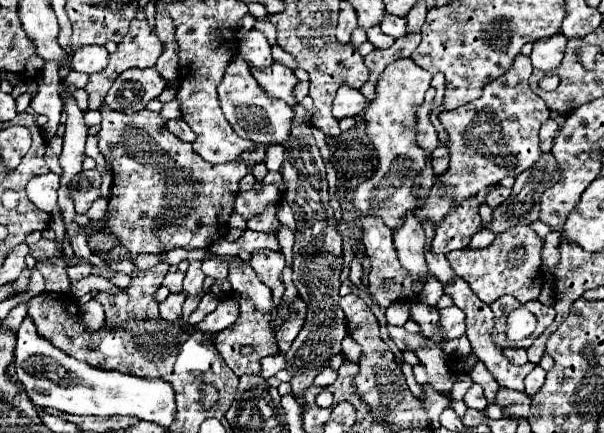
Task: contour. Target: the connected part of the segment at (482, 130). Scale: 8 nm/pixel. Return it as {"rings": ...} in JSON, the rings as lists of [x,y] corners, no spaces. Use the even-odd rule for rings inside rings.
{"rings":[[[519,54],[505,76],[483,88],[481,98],[439,116],[449,132],[451,162],[441,182],[433,184],[425,206],[415,210],[419,222],[431,220],[437,226],[455,202],[461,204],[461,200],[475,196],[485,186],[499,184],[505,176],[519,176],[519,172],[525,172],[543,156],[539,148],[539,128],[549,120],[549,108],[529,88],[531,70],[531,60]]]}

